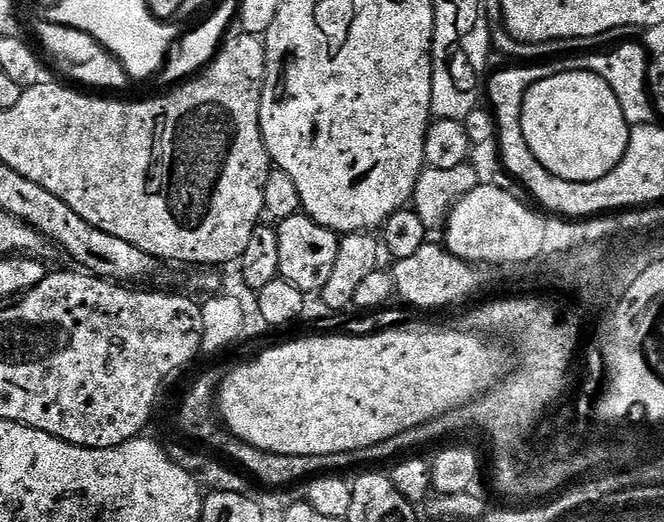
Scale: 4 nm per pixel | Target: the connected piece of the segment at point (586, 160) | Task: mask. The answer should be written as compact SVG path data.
M562 71L539 80L524 95L522 134L534 158L558 178L589 184L610 174L626 154L629 131L614 90L593 72Z

